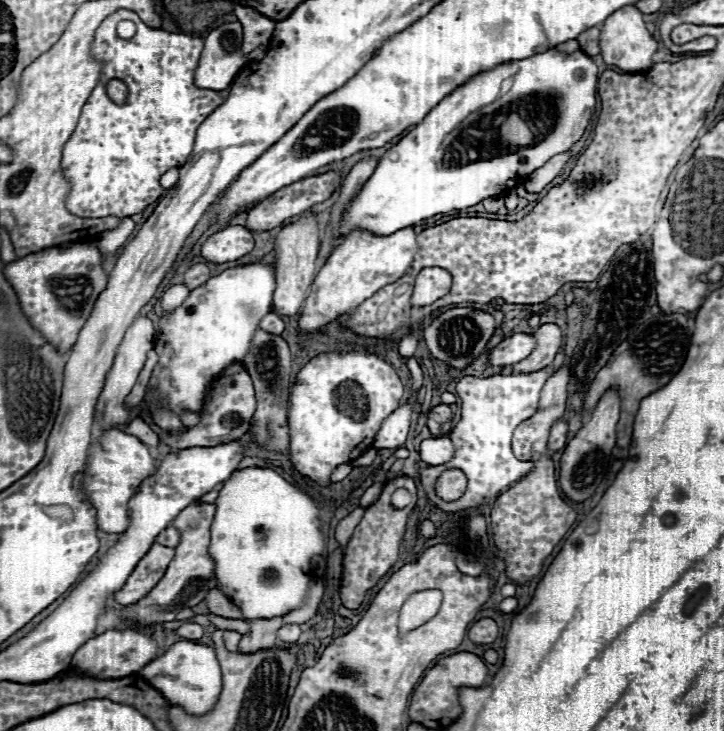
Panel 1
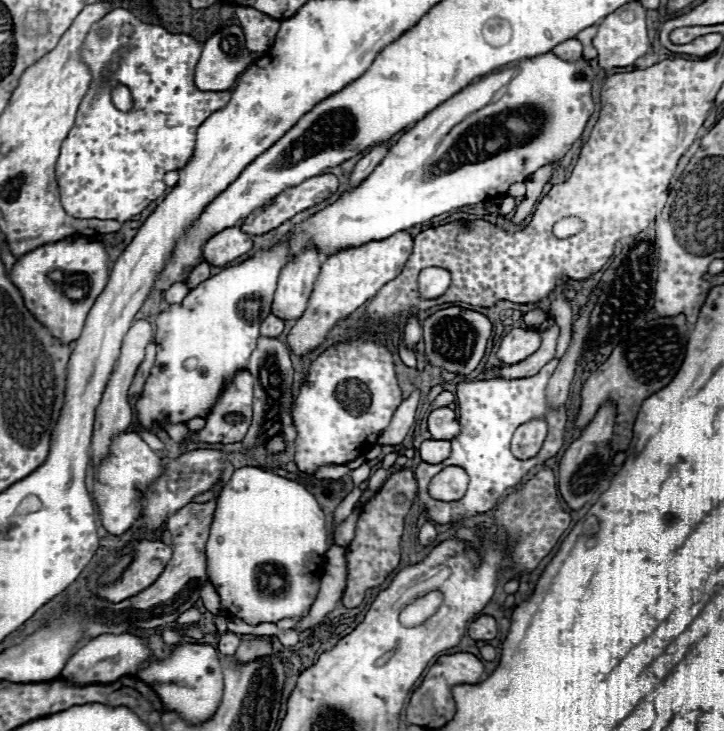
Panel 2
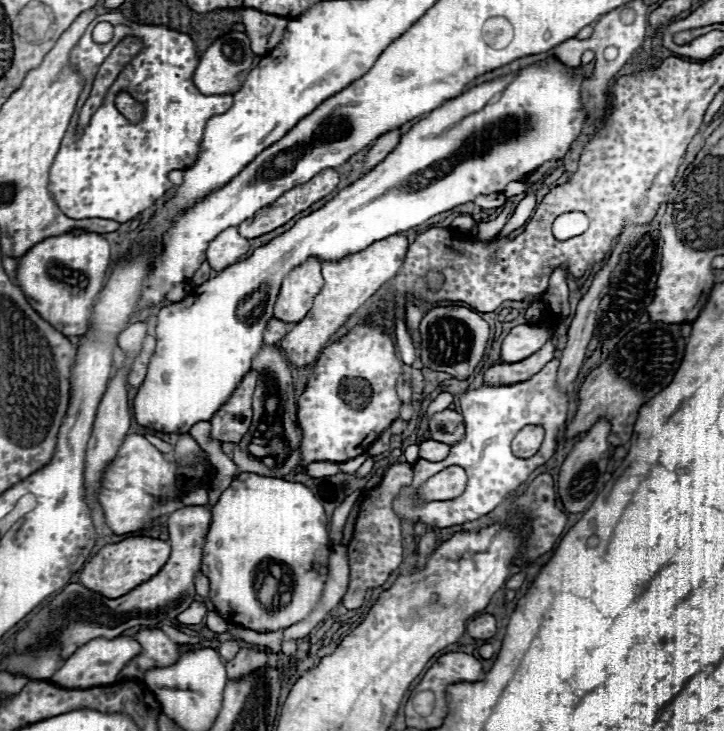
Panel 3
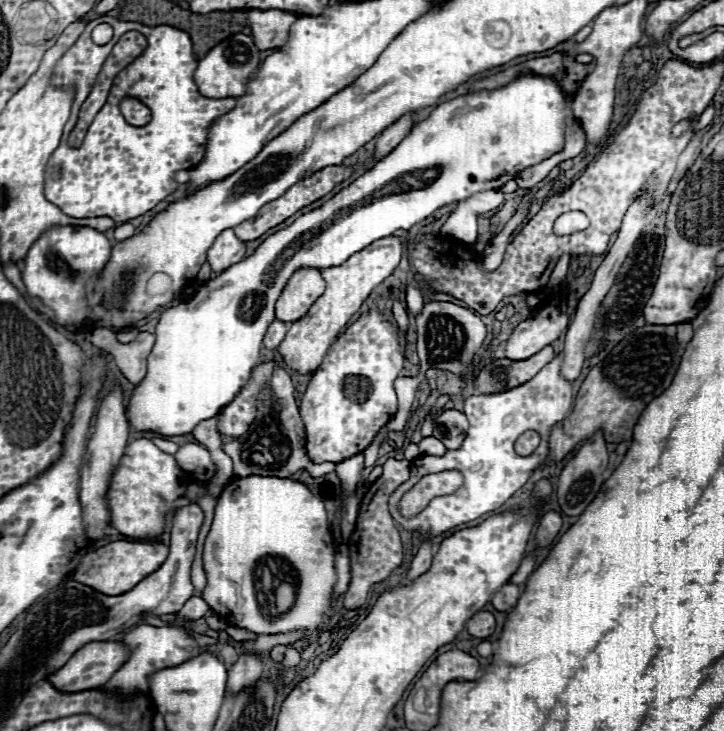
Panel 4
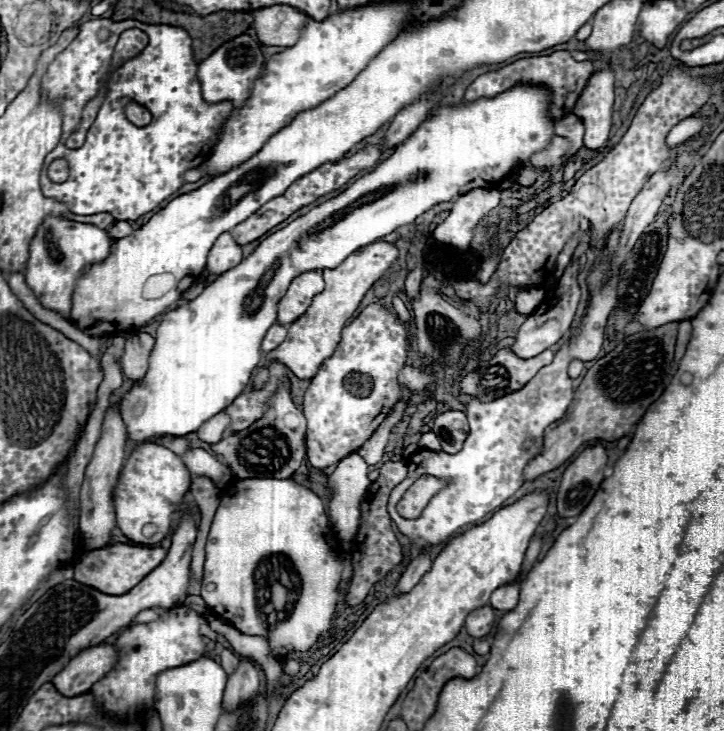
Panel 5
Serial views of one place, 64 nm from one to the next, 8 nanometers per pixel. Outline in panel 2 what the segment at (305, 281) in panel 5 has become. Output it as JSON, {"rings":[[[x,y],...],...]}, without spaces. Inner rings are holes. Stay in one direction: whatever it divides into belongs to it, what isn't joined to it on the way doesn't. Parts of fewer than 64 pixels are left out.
{"rings":[[[312,246],[304,248],[282,268],[272,304],[274,316],[280,316],[282,320],[302,316],[308,304],[308,296],[314,288],[316,276],[320,274],[318,254],[320,252]]]}

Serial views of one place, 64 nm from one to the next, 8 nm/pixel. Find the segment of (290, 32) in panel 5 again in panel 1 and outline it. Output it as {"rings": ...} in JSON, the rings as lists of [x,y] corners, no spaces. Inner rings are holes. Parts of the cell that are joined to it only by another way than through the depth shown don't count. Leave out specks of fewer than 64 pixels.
{"rings":[[[236,6],[234,14],[238,16],[238,20],[244,26],[244,42],[242,42],[242,56],[248,56],[254,48],[258,46],[268,46],[272,32],[274,32],[274,20],[262,16],[260,12],[256,12],[254,8],[248,6]]]}

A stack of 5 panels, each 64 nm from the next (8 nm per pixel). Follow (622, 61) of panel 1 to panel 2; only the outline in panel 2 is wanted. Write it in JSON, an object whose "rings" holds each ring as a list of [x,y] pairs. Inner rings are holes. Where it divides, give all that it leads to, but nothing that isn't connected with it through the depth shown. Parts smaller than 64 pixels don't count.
{"rings":[[[628,2],[616,12],[608,14],[598,26],[594,46],[598,50],[598,62],[604,68],[604,72],[610,72],[612,68],[632,66],[636,64],[636,60],[644,58],[652,50],[652,42],[648,40],[646,32],[646,10],[640,6],[640,2]]]}

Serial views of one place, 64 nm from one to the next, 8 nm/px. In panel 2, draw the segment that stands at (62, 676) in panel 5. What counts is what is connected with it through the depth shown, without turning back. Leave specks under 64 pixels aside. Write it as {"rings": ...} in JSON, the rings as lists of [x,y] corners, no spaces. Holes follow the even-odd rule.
{"rings":[[[104,634],[88,640],[80,650],[76,650],[60,676],[64,676],[64,680],[76,680],[76,684],[104,684],[126,674],[134,674],[142,666],[142,662],[150,660],[150,656],[152,650],[148,648],[148,644],[144,644],[142,638],[134,634]]]}

